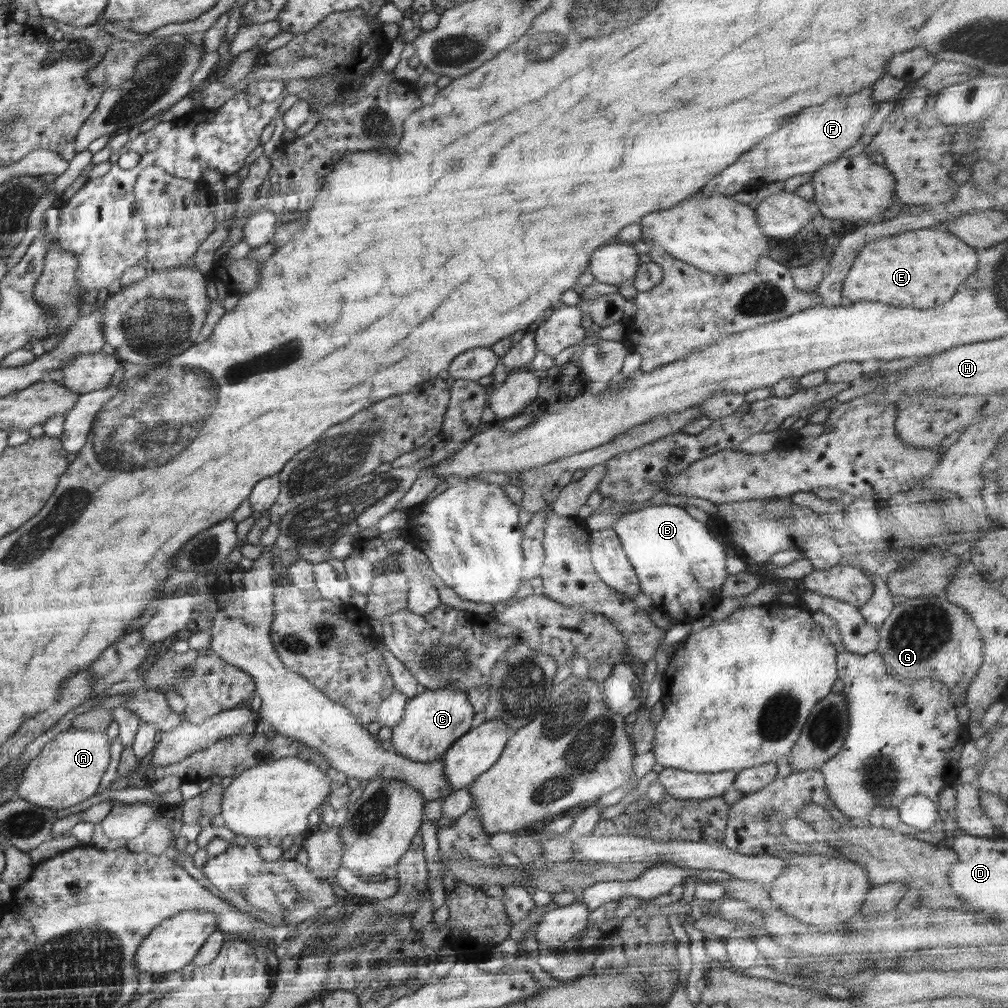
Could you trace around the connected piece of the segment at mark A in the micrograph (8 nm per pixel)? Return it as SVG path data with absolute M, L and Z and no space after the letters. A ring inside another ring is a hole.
M70 728L51 740L23 772L17 798L54 810L67 809L90 798L99 788L100 778L110 764L110 738L100 731Z

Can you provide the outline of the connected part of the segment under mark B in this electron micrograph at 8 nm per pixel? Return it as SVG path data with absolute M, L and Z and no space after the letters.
M664 503L626 513L611 526L621 539L622 548L634 567L641 593L649 596L654 609L663 611L680 623L699 625L707 621L710 611L722 600L722 587L729 575L726 571L724 542L712 528L710 534L706 524L708 523L694 520L684 506Z

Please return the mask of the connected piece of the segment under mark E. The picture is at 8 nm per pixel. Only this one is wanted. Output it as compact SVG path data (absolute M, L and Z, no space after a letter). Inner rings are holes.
M930 227L928 230L916 230L916 232L904 232L900 236L888 236L876 242L866 244L860 250L860 256L856 256L842 288L842 296L850 298L852 302L860 300L874 300L874 302L884 302L892 306L914 306L914 308L930 308L936 304L948 302L958 286L976 270L978 254L964 244L960 238L952 236L950 232L934 230Z

